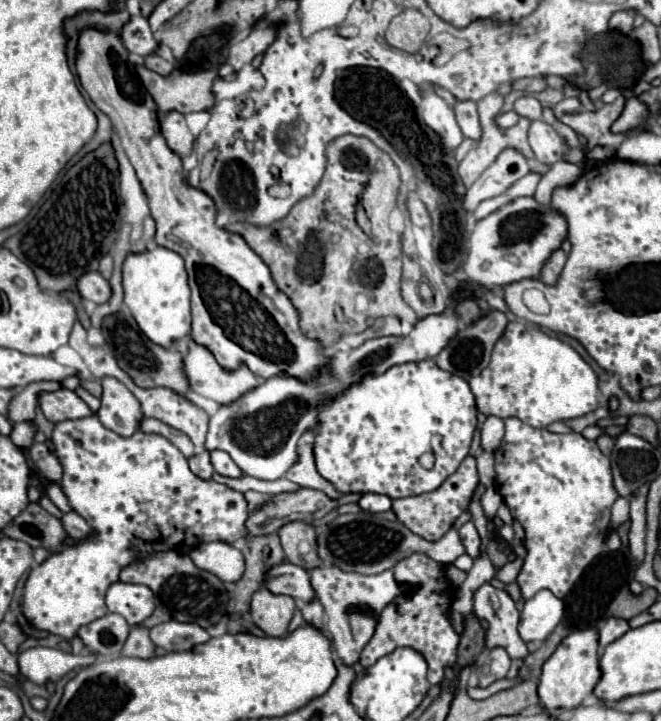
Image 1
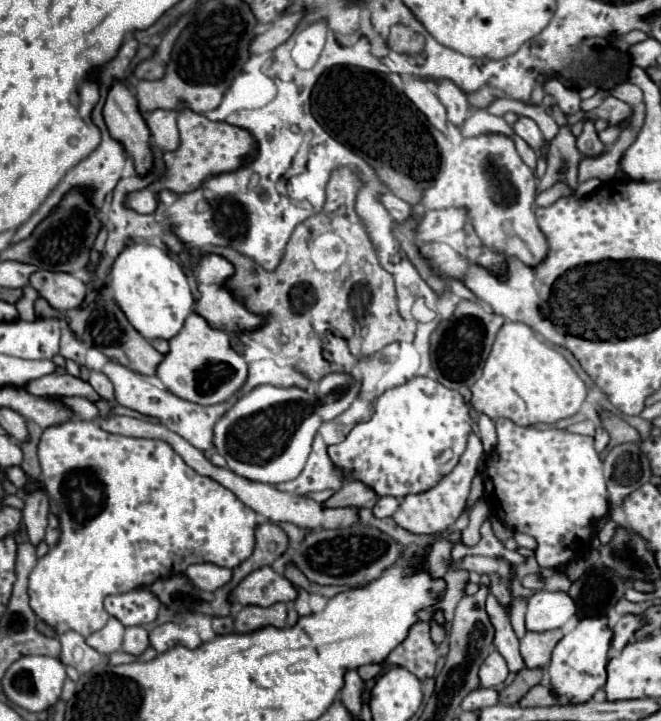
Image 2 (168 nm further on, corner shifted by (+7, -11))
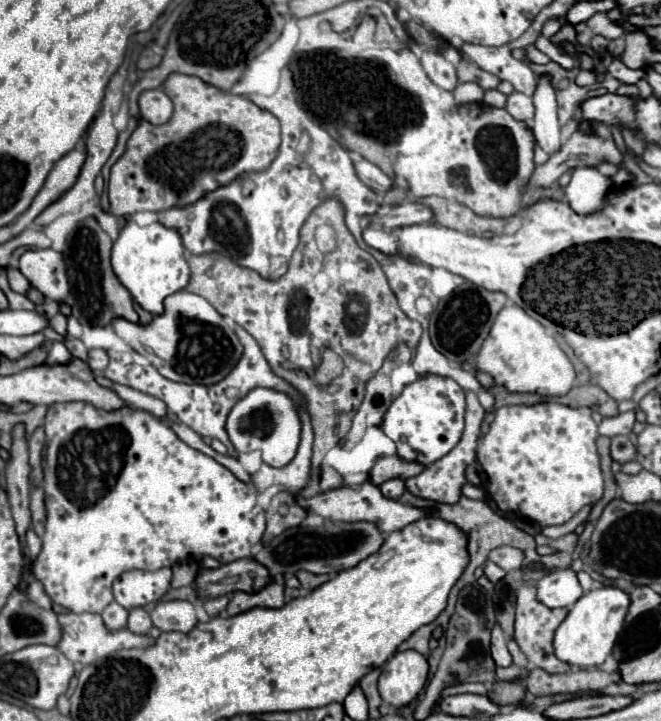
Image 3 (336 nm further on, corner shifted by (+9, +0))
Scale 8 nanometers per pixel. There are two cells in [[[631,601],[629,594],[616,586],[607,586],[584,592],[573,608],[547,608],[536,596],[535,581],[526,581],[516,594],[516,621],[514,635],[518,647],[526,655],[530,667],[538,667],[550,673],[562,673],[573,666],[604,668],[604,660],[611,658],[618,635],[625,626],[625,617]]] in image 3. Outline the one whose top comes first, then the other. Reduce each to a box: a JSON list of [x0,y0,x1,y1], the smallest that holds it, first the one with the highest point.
[[514,581,570,673],[553,586,630,668]]

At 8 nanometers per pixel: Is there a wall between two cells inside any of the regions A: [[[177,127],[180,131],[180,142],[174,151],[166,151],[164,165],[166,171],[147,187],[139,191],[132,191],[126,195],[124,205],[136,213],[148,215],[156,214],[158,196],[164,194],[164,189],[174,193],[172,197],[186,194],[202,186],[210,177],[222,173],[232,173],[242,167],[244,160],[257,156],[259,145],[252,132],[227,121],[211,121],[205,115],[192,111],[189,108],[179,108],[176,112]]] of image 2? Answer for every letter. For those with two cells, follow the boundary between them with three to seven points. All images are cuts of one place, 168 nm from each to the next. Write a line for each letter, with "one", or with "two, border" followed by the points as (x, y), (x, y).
A: one

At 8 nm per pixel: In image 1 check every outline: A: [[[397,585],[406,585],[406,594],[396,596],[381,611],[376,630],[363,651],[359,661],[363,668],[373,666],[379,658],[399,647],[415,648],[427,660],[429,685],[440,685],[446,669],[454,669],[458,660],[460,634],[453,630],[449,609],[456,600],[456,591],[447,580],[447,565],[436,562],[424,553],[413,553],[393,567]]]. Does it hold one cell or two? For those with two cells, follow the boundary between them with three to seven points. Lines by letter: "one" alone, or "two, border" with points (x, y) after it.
A: one

